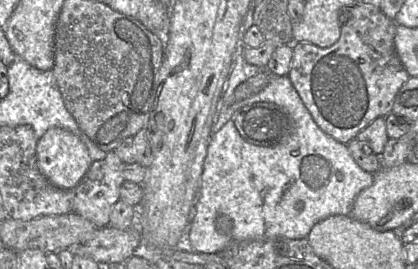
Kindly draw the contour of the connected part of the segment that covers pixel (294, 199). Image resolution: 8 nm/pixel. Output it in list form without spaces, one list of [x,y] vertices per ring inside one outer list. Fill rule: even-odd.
[[[273,75],[259,93],[240,101],[240,108],[257,102],[272,103],[281,108],[290,116],[293,132],[286,142],[275,147],[248,143],[239,134],[233,120],[211,135],[200,178],[200,196],[187,231],[187,247],[191,251],[222,253],[233,242],[266,240],[278,236],[307,238],[317,222],[333,215],[350,215],[357,195],[374,181],[374,174],[359,167],[346,144],[338,142],[318,127],[288,76]],[[218,214],[226,214],[232,220],[231,237],[217,230],[215,220]]]

